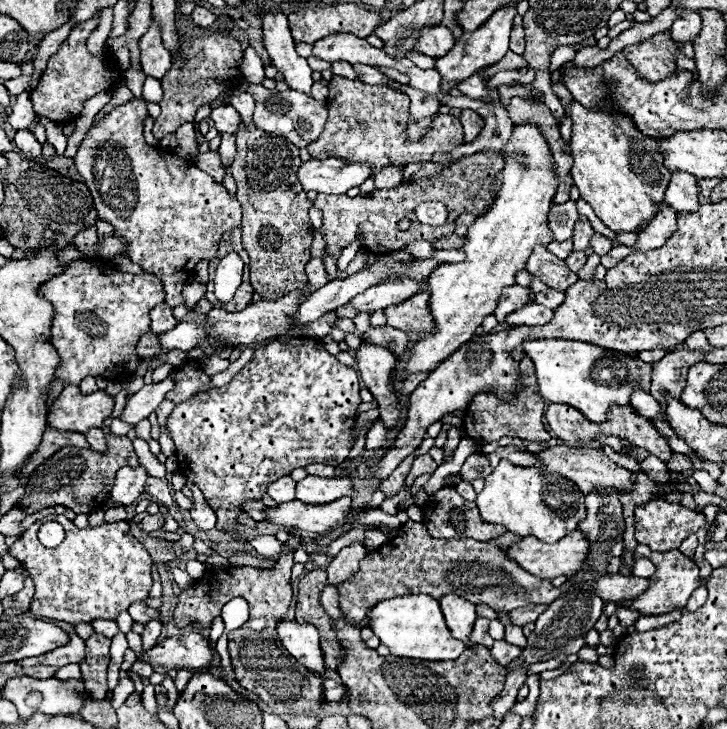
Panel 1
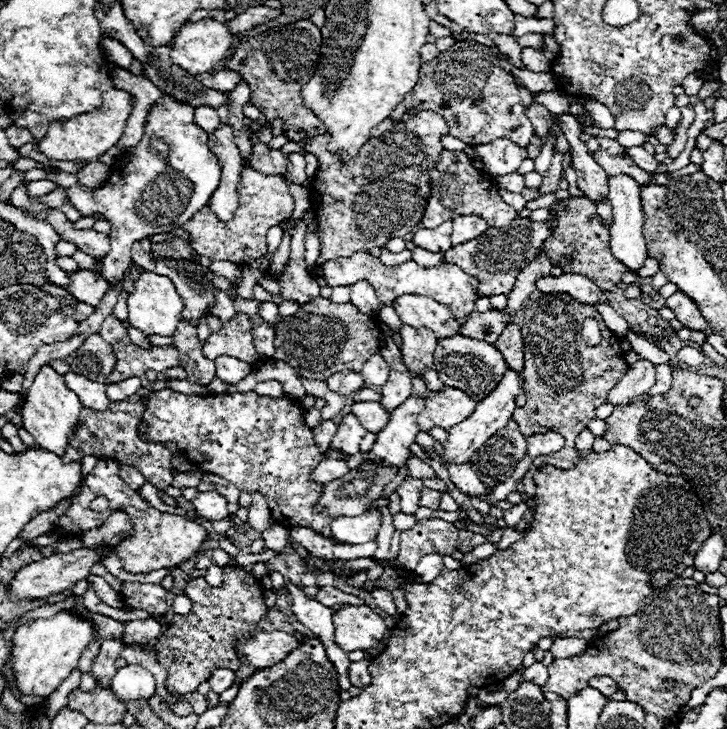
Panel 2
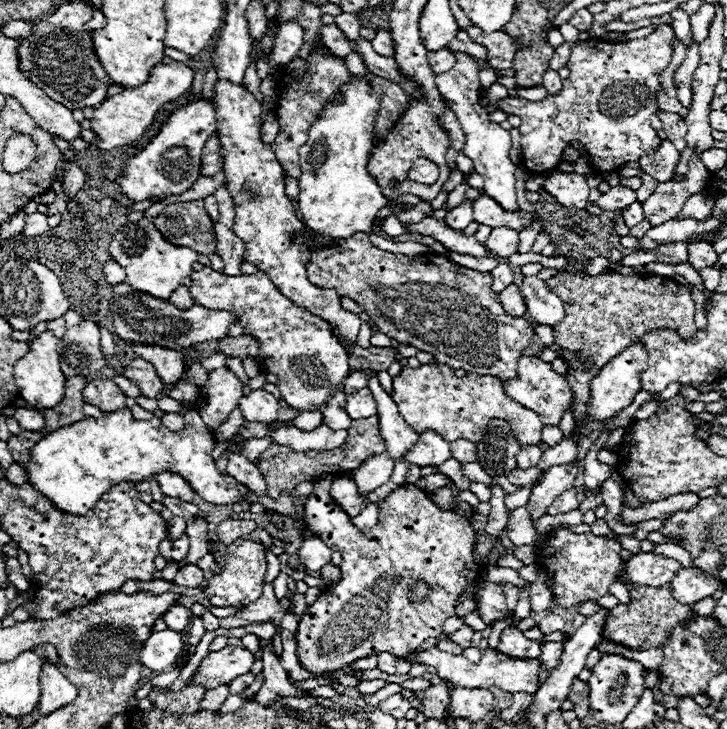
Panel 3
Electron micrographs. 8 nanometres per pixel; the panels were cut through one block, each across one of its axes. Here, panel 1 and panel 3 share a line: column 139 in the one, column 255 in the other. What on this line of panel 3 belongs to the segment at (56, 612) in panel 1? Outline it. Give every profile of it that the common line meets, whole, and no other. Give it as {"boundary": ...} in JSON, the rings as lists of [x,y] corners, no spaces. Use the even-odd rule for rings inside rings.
{"boundary":[[[238,538],[230,546],[226,546],[224,562],[220,570],[214,572],[214,576],[208,580],[204,588],[204,596],[210,600],[212,606],[236,606],[238,610],[254,604],[262,596],[264,576],[266,576],[266,548],[264,544],[258,544],[254,540]]]}

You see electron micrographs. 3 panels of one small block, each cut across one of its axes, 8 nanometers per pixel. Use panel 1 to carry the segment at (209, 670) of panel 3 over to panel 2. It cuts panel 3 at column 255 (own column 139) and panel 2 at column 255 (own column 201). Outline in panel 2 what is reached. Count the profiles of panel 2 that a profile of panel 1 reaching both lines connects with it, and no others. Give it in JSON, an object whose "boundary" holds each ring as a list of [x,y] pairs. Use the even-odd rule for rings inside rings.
{"boundary":[[[258,632],[252,638],[240,642],[240,654],[258,670],[274,666],[282,662],[294,648],[298,646],[298,638],[288,632]]]}

